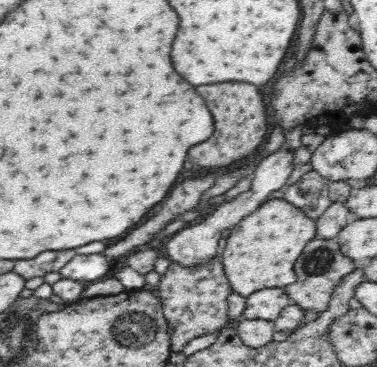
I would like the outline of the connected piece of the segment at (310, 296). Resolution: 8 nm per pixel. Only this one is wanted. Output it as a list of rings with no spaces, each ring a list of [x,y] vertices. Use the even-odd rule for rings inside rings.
[[[314,238],[306,244],[304,253],[300,255],[294,264],[296,281],[293,284],[288,284],[284,288],[284,292],[288,294],[291,300],[294,300],[294,304],[300,306],[306,312],[326,311],[328,310],[334,288],[342,281],[342,277],[348,275],[350,271],[354,271],[354,268],[354,262],[342,255],[337,239]]]

